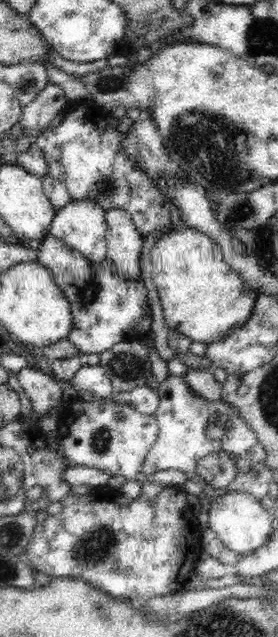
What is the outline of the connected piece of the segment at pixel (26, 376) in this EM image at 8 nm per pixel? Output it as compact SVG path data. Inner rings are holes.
M28 367L18 372L17 378L40 419L46 417L50 410L63 417L61 413L65 410L65 405L62 402L63 386L60 383L40 369Z

